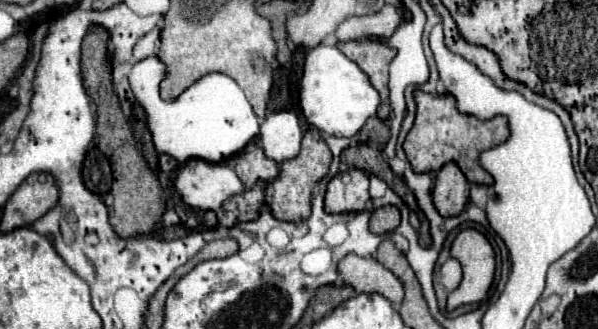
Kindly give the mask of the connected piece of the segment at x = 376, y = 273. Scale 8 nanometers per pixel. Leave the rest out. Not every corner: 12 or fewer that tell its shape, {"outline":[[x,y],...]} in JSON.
{"outline":[[349,254],[337,272],[357,294],[377,292],[395,308],[403,284],[375,258]]}

